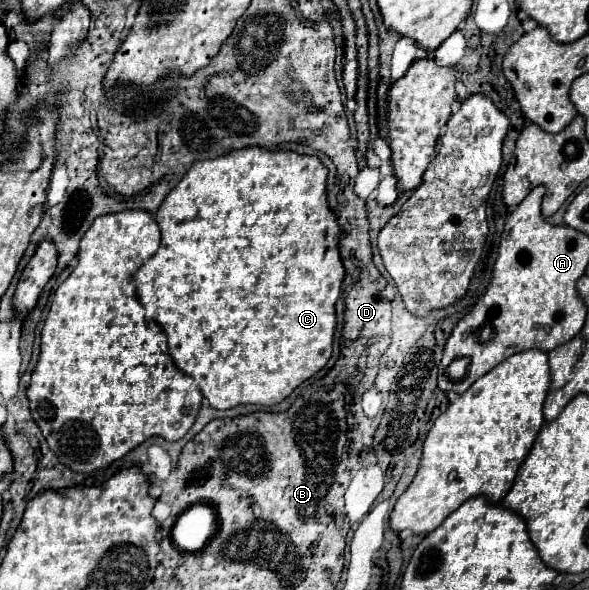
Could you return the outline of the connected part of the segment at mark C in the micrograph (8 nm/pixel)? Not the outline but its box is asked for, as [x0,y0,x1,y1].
[137,146,345,410]

